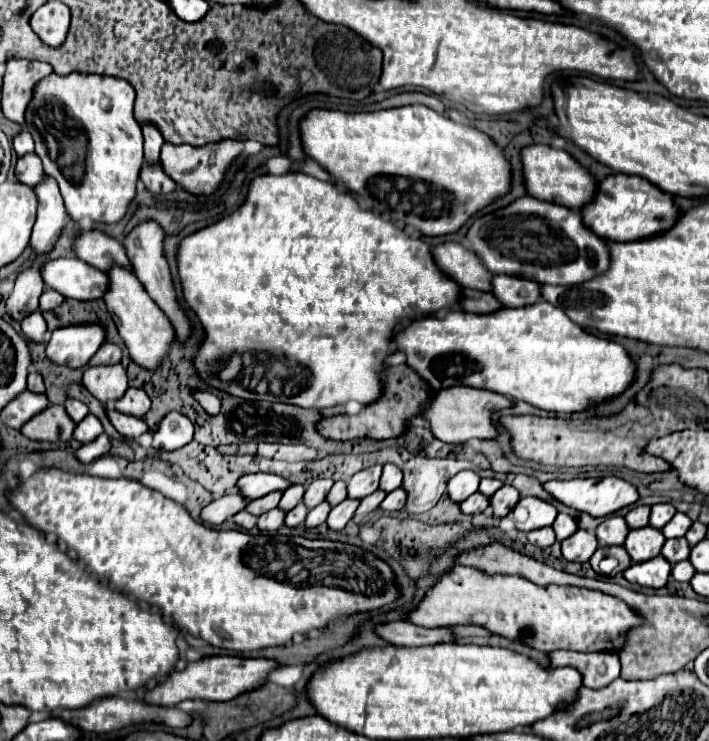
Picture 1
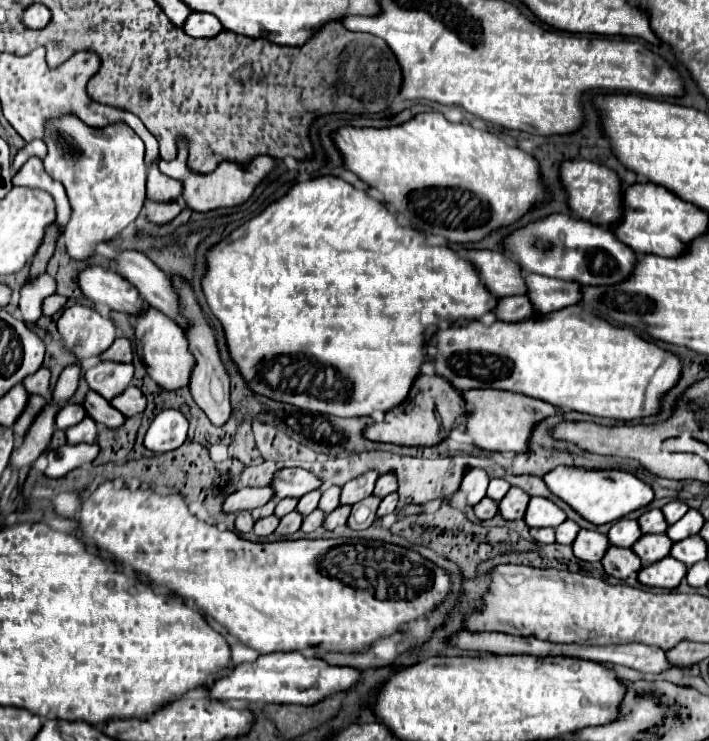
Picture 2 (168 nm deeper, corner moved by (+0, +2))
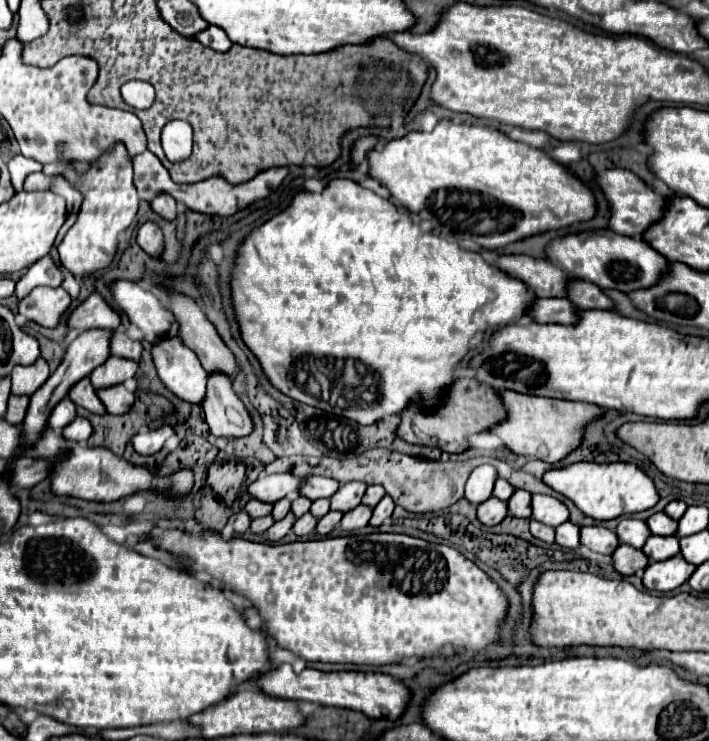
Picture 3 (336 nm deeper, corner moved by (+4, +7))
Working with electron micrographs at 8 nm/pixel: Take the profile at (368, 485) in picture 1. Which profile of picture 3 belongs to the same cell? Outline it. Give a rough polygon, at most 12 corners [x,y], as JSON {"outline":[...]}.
{"outline":[[343,484],[329,502],[331,510],[349,512],[361,504],[365,484]]}

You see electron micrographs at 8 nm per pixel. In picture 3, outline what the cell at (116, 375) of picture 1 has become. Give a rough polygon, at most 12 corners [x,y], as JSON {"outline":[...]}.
{"outline":[[109,356],[89,378],[93,388],[135,376],[137,362]]}

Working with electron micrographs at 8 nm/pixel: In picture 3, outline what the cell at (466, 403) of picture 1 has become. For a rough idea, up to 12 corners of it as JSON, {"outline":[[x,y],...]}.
{"outline":[[519,392],[491,428],[521,456],[561,462],[607,410]]}

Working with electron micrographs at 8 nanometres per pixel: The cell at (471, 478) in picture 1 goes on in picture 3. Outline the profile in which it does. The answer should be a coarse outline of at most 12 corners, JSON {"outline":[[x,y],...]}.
{"outline":[[477,466],[465,486],[465,498],[481,504],[493,494],[497,470]]}

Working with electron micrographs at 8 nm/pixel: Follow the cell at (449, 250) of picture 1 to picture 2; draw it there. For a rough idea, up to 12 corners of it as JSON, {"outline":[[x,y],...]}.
{"outline":[[469,249],[491,295],[525,293],[523,273],[503,253]]}

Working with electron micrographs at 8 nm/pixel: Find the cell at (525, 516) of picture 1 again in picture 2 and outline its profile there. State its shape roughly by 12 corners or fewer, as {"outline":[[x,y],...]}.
{"outline":[[531,497],[529,527],[557,527],[567,515],[545,497]]}

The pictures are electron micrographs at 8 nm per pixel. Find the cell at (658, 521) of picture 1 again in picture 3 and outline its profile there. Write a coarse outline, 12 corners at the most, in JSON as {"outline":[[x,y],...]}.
{"outline":[[673,500],[665,506],[673,520],[685,514],[687,504]]}

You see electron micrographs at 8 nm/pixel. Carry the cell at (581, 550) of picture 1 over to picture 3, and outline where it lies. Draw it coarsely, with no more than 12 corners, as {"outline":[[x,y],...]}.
{"outline":[[581,528],[581,544],[613,554],[621,542],[609,528]]}

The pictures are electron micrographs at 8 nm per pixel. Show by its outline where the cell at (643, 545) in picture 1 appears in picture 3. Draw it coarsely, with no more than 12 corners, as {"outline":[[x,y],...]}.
{"outline":[[651,536],[643,548],[659,562],[681,552],[677,536]]}

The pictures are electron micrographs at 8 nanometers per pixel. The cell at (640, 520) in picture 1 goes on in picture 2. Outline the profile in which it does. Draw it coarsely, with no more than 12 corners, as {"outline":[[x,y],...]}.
{"outline":[[659,509],[637,519],[643,533],[665,533],[669,527]]}

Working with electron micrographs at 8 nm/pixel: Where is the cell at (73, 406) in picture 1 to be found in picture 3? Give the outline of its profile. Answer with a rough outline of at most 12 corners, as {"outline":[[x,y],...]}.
{"outline":[[65,396],[49,414],[47,426],[65,428],[75,418],[75,404]]}

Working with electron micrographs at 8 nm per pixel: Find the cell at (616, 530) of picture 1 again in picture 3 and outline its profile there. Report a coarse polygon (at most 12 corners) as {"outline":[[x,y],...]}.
{"outline":[[625,518],[617,526],[623,544],[643,548],[651,530],[643,520]]}

